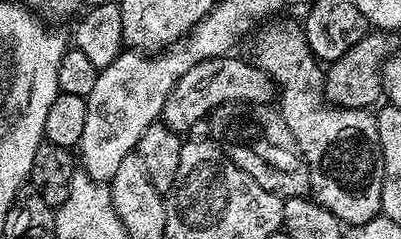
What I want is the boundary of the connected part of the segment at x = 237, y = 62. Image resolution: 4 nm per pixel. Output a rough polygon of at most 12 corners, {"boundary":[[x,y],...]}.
{"boundary":[[206,59],[173,85],[161,122],[186,133],[223,103],[270,104],[254,62]]}

